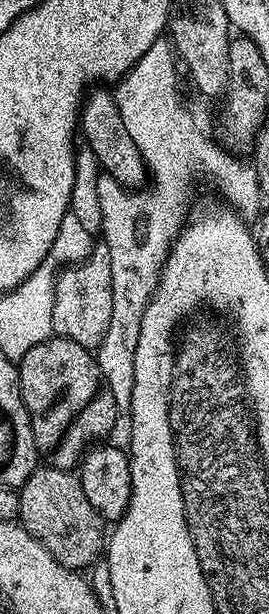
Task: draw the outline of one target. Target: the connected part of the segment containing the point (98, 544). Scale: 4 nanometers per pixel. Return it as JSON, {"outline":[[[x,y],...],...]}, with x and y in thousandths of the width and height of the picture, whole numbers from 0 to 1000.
{"outline":[[[141,761],[78,792],[71,808],[74,855],[160,891],[175,891],[175,897],[190,897],[197,909],[234,917],[234,923],[316,930],[372,901],[379,906],[398,888],[398,862],[353,826],[323,819],[323,806],[309,806],[301,779],[283,769]]]}

